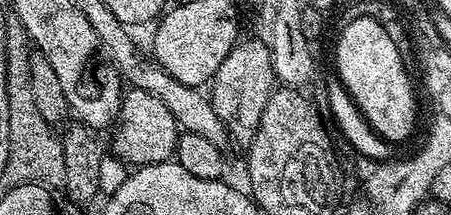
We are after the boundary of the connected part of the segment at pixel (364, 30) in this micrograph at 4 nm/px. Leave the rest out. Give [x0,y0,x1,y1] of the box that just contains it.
[335,18,417,143]

